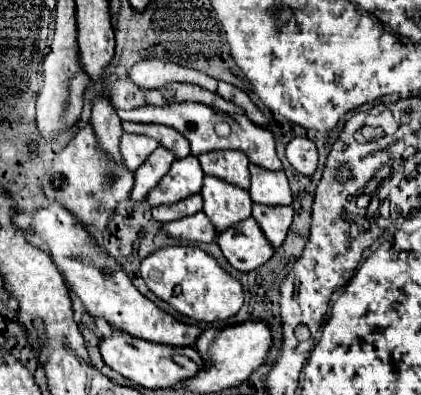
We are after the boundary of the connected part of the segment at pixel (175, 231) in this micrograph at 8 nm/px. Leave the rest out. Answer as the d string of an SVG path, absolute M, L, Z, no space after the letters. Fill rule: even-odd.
M196 213L190 217L182 217L170 223L162 223L162 231L180 241L194 241L194 243L210 243L216 239L214 225L206 217L206 213Z

